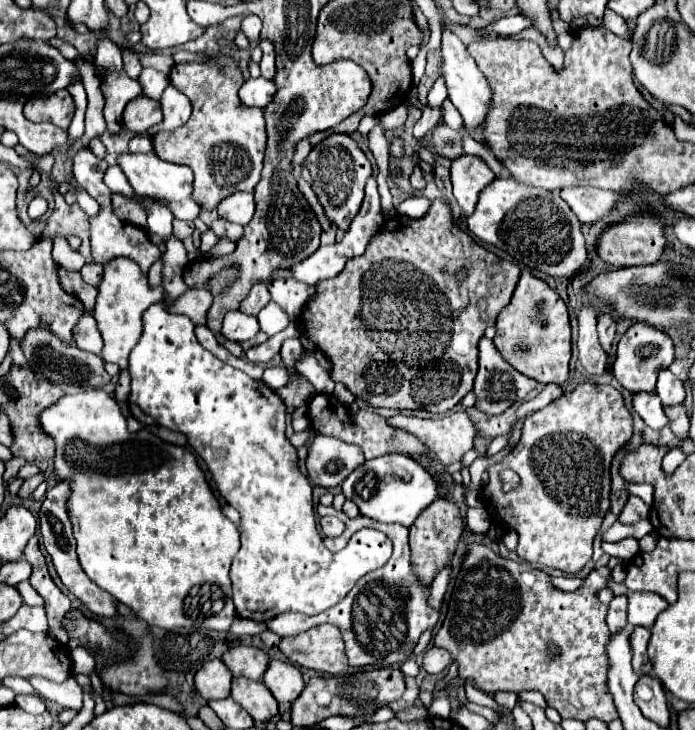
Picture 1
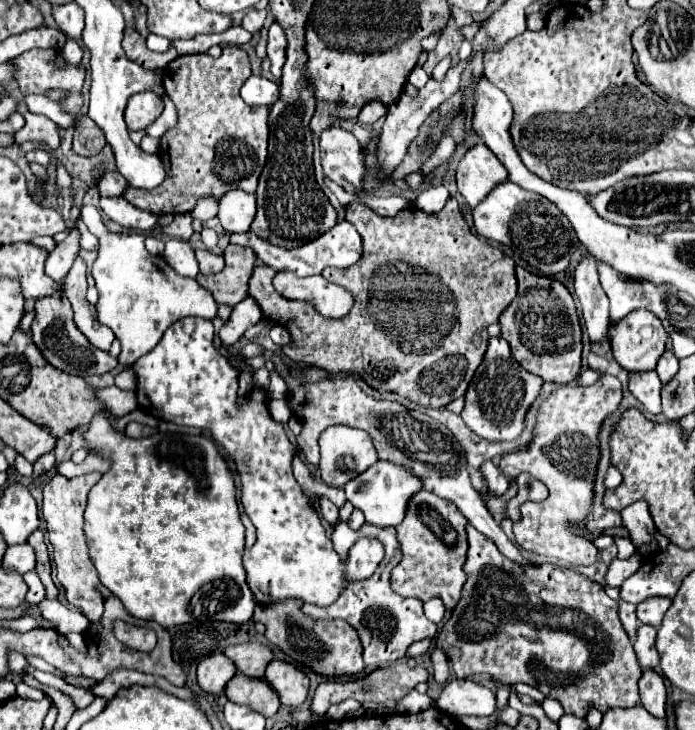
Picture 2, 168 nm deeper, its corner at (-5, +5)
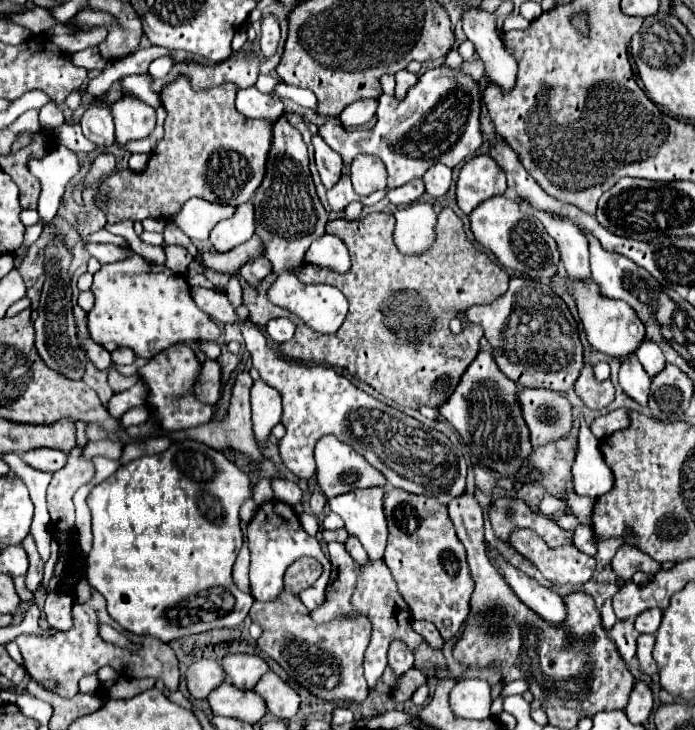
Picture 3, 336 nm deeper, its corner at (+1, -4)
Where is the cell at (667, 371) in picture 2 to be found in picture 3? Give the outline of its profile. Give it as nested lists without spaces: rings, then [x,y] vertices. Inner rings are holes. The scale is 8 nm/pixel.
[[[644,340],[638,346],[638,352],[634,352],[634,354],[638,356],[638,360],[644,366],[644,370],[648,372],[648,376],[656,376],[658,372],[662,372],[662,366],[666,364],[660,346],[654,344],[654,342],[650,342],[650,340]]]

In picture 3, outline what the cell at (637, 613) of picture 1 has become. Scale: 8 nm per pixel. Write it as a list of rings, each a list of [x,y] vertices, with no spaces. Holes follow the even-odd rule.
[[[650,608],[646,612],[642,612],[638,618],[636,618],[636,630],[640,634],[654,634],[660,626],[660,618],[662,618],[662,610],[660,608]]]

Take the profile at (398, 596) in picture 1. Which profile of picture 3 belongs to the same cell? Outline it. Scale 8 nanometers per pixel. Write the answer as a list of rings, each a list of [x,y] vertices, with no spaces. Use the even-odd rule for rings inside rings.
[[[328,542],[328,554],[330,554],[330,562],[332,562],[332,576],[328,582],[330,594],[324,600],[324,604],[312,612],[312,618],[316,622],[330,622],[334,616],[338,616],[338,614],[350,616],[350,612],[362,612],[370,618],[372,640],[364,654],[364,678],[366,678],[368,686],[374,688],[386,668],[386,652],[388,652],[390,642],[402,640],[410,646],[410,650],[414,650],[422,642],[422,636],[412,630],[410,610],[408,610],[406,602],[402,600],[402,596],[398,594],[394,578],[390,576],[390,570],[386,568],[384,560],[376,560],[376,562],[370,560],[370,564],[366,568],[360,568],[350,558],[344,544],[340,544],[340,542]]]

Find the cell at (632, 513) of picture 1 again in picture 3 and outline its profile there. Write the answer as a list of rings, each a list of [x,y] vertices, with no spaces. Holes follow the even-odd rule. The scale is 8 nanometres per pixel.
[[[624,544],[616,556],[610,562],[614,574],[628,582],[636,572],[646,572],[646,574],[656,574],[660,570],[660,564],[656,560],[652,560],[650,556],[646,556],[644,552],[640,552],[638,548],[634,548],[632,544]]]

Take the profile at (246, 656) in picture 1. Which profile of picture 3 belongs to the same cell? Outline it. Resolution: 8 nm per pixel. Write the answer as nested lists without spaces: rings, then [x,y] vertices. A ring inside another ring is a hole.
[[[226,654],[222,658],[222,668],[228,682],[236,688],[254,688],[256,682],[270,670],[260,656],[250,654]]]

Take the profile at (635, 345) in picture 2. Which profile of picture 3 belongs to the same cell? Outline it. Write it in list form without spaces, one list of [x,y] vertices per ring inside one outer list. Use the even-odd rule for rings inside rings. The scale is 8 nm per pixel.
[[[590,278],[586,284],[570,284],[566,280],[568,292],[572,294],[572,298],[576,300],[576,308],[578,308],[578,316],[584,324],[588,342],[610,356],[616,358],[626,358],[628,354],[632,354],[638,344],[642,344],[644,340],[644,324],[640,322],[640,318],[636,316],[636,312],[620,300],[606,300],[606,296],[598,296],[598,286],[594,284],[594,280]]]

